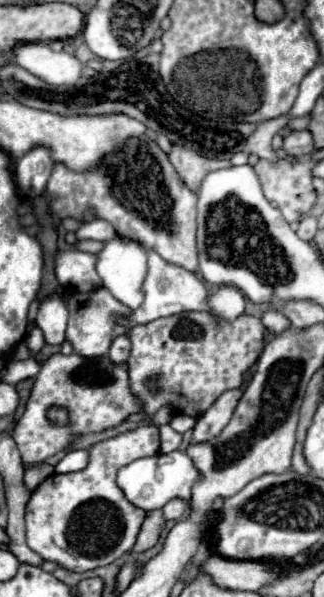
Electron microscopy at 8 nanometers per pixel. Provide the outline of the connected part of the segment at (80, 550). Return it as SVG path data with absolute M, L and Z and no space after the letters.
M143 425L133 431L121 433L107 441L101 441L89 449L89 465L77 473L65 473L55 477L47 477L31 495L25 509L25 525L27 525L27 545L39 553L45 561L55 561L71 571L89 571L95 567L103 567L119 559L123 553L131 551L135 545L137 533L145 519L145 511L131 505L121 489L115 483L117 469L147 455L159 453L159 429L155 425Z

